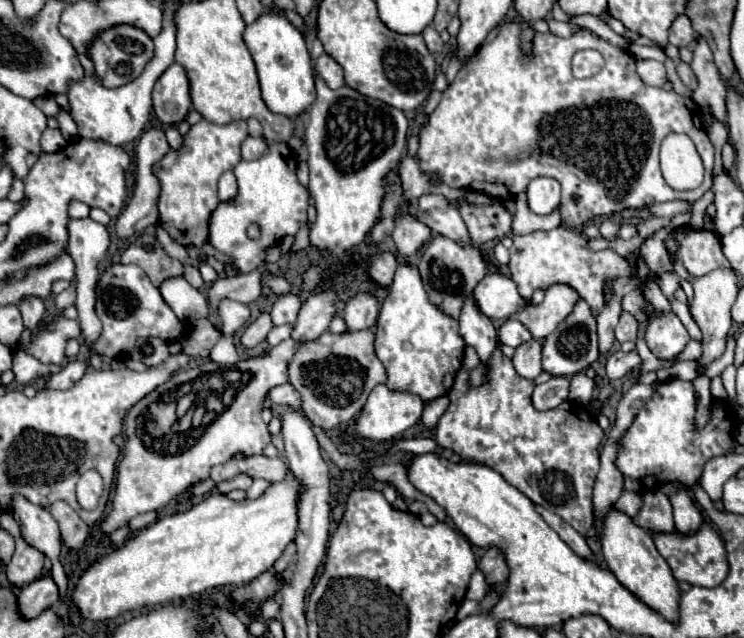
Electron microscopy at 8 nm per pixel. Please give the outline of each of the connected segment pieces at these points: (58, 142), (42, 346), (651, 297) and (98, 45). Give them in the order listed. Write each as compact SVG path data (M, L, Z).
M47 128L41 136L41 150L43 152L59 152L61 148L65 148L65 144L67 144L67 140L59 132L59 128Z
M55 318L53 322L41 324L41 328L23 346L27 354L43 364L61 364L65 359L65 344L71 338L79 338L81 328L77 320Z
M645 282L643 284L643 296L649 304L653 304L653 308L661 310L661 312L671 312L671 302L667 300L667 296L661 292L657 282Z
M121 24L101 32L95 38L95 42L89 48L89 58L95 66L95 74L101 80L101 84L107 88L117 88L141 76L145 64L149 64L149 60L153 58L153 40L143 30L129 24Z

